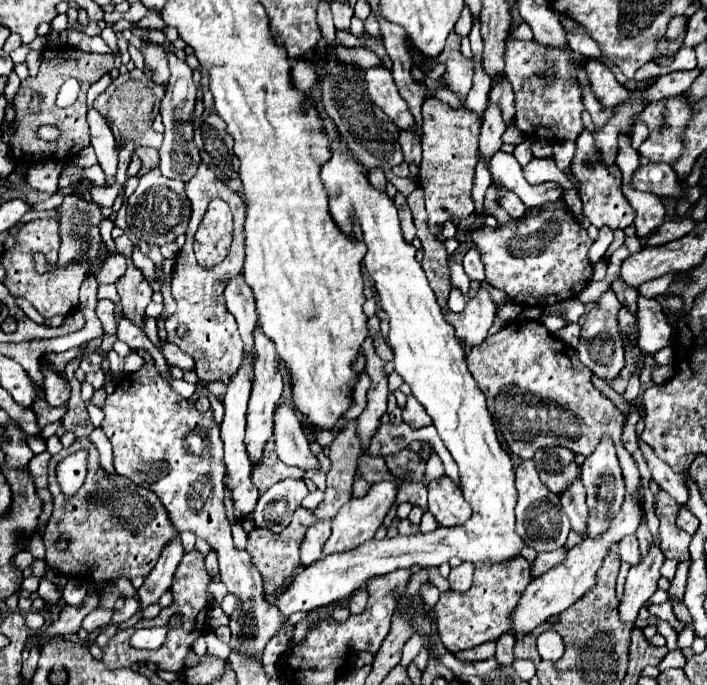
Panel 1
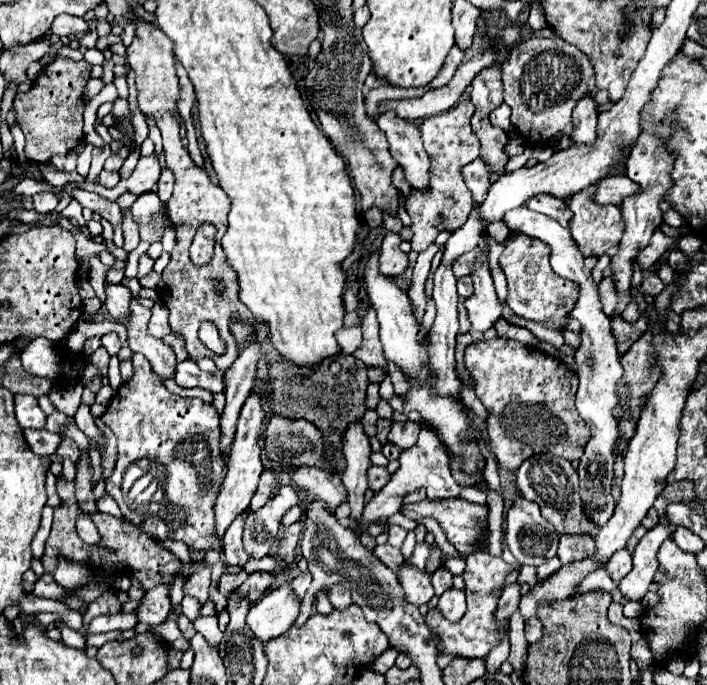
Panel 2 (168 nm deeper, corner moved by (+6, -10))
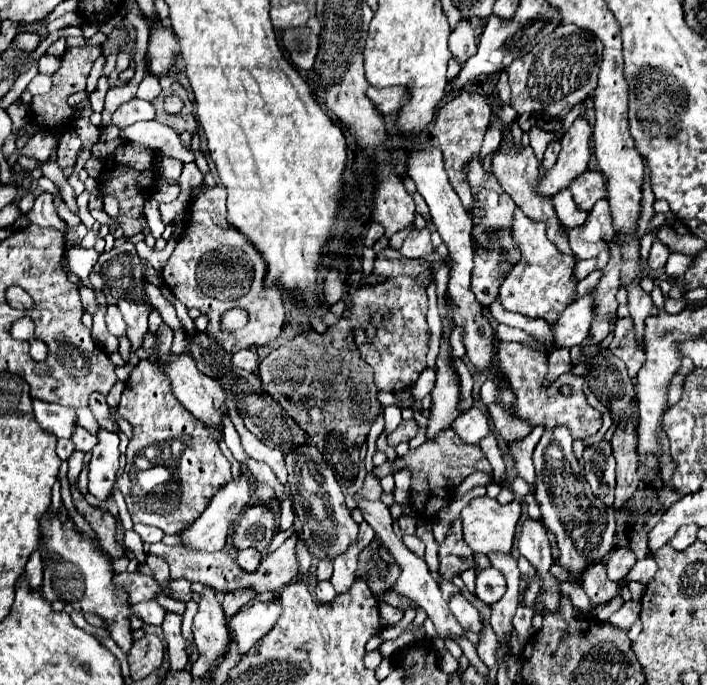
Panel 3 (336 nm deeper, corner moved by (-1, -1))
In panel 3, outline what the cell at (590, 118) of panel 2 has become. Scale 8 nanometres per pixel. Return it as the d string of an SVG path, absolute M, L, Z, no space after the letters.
M583 115L583 117L577 117L575 123L569 127L569 131L563 135L561 139L561 153L559 153L559 159L555 163L553 169L549 169L541 181L541 193L553 197L559 189L565 189L577 175L581 175L583 171L587 171L587 165L589 165L589 157L591 157L591 123L589 119Z

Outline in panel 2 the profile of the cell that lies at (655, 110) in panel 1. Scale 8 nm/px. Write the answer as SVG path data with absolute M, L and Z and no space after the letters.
M640 134L640 138L636 140L636 144L630 152L630 158L626 162L626 176L632 182L636 182L640 190L636 194L624 198L624 202L620 204L622 218L624 218L624 234L622 234L622 240L618 242L618 254L610 260L612 278L616 282L616 292L620 294L620 302L616 304L616 310L612 312L616 316L620 316L630 302L630 280L632 280L632 264L636 262L636 254L644 246L648 246L650 236L662 224L662 210L658 206L660 206L666 190L672 186L672 178L670 178L672 164L674 164L674 156L666 152L662 140L658 140L656 136Z

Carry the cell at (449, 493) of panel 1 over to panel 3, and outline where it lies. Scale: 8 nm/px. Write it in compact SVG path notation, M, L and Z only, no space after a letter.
M475 497L469 501L469 505L461 511L463 519L463 537L465 543L475 551L475 553L491 553L491 551L501 551L509 553L513 545L513 535L515 535L515 525L521 517L521 503L511 501L511 503L499 503L497 499L491 497Z

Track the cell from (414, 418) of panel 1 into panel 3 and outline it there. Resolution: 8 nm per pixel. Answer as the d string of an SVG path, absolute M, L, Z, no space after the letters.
M403 419L403 421L399 423L399 427L387 437L387 443L393 445L393 447L397 447L397 445L403 443L403 441L411 441L417 433L419 433L417 421L415 421L415 419Z

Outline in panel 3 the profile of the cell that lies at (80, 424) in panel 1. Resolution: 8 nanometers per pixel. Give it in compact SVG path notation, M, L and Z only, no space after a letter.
M73 483L71 485L71 495L73 495L73 501L75 501L75 507L77 511L91 523L91 527L95 529L97 537L99 537L99 543L101 547L111 555L111 557L123 557L125 551L123 547L117 545L115 541L115 517L109 513L109 511L103 511L99 507L93 507L85 501L83 493L79 491L79 485Z

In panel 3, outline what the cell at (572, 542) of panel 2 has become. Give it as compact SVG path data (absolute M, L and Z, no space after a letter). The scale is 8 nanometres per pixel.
M603 559L595 561L593 565L587 565L581 571L581 585L585 589L585 593L591 597L591 601L595 605L607 603L617 595L617 583L613 583L607 573L605 573L605 563Z

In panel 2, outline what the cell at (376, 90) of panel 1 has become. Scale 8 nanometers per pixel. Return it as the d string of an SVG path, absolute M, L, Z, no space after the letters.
M380 114L378 126L390 142L390 154L404 170L408 184L420 192L430 190L430 158L422 146L420 130L396 114Z

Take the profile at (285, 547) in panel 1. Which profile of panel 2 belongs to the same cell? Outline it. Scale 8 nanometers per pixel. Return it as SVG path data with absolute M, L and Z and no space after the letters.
M254 572L248 576L248 580L238 588L238 594L248 598L250 602L256 602L264 596L266 588L274 582L274 576L268 572Z

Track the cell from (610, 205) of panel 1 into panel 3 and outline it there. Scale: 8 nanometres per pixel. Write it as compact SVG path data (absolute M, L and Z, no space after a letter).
M597 201L595 207L589 211L587 221L581 227L567 231L567 235L573 255L579 259L591 259L597 257L601 251L609 249L609 243L615 237L609 201Z

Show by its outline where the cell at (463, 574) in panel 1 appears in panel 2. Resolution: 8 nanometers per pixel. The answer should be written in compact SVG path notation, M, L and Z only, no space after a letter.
M450 588L446 590L442 596L440 596L440 602L438 602L438 610L442 612L442 616L450 622L460 622L460 618L464 616L466 612L466 596L462 590L456 590L456 588Z

